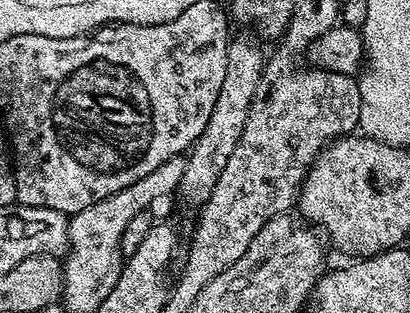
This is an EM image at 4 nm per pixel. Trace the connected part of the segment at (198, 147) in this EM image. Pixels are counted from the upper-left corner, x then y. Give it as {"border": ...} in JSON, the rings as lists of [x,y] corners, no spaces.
{"border":[[[238,37],[231,41],[224,68],[224,84],[220,84],[220,96],[216,96],[216,108],[212,108],[212,116],[208,116],[204,132],[200,132],[200,136],[188,151],[184,176],[180,180],[176,194],[184,201],[191,202],[194,208],[201,207],[202,203],[207,202],[212,196],[212,188],[216,188],[216,180],[220,172],[224,172],[228,156],[232,156],[236,149],[236,140],[240,140],[240,132],[244,132],[244,124],[259,97],[258,85],[262,82],[262,69],[266,66],[266,58],[257,46],[259,43],[254,42]]]}

